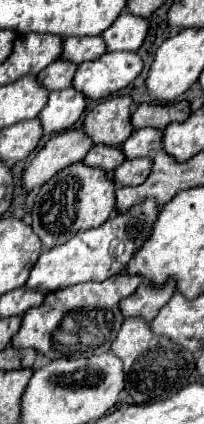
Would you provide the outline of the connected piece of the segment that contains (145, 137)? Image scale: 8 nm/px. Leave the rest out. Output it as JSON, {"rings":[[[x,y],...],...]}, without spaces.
{"rings":[[[141,128],[135,130],[123,144],[121,150],[125,154],[125,158],[145,158],[149,154],[151,148],[161,146],[161,130],[153,130],[153,128]]]}

